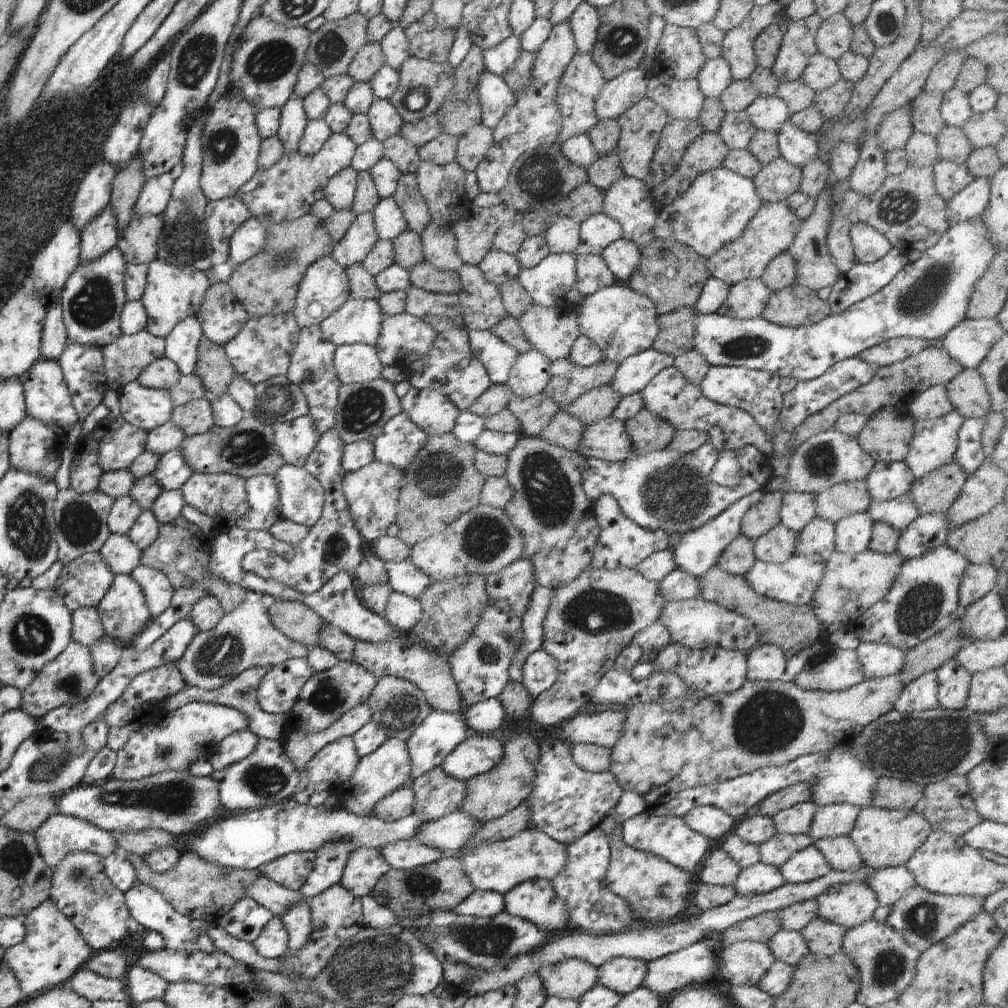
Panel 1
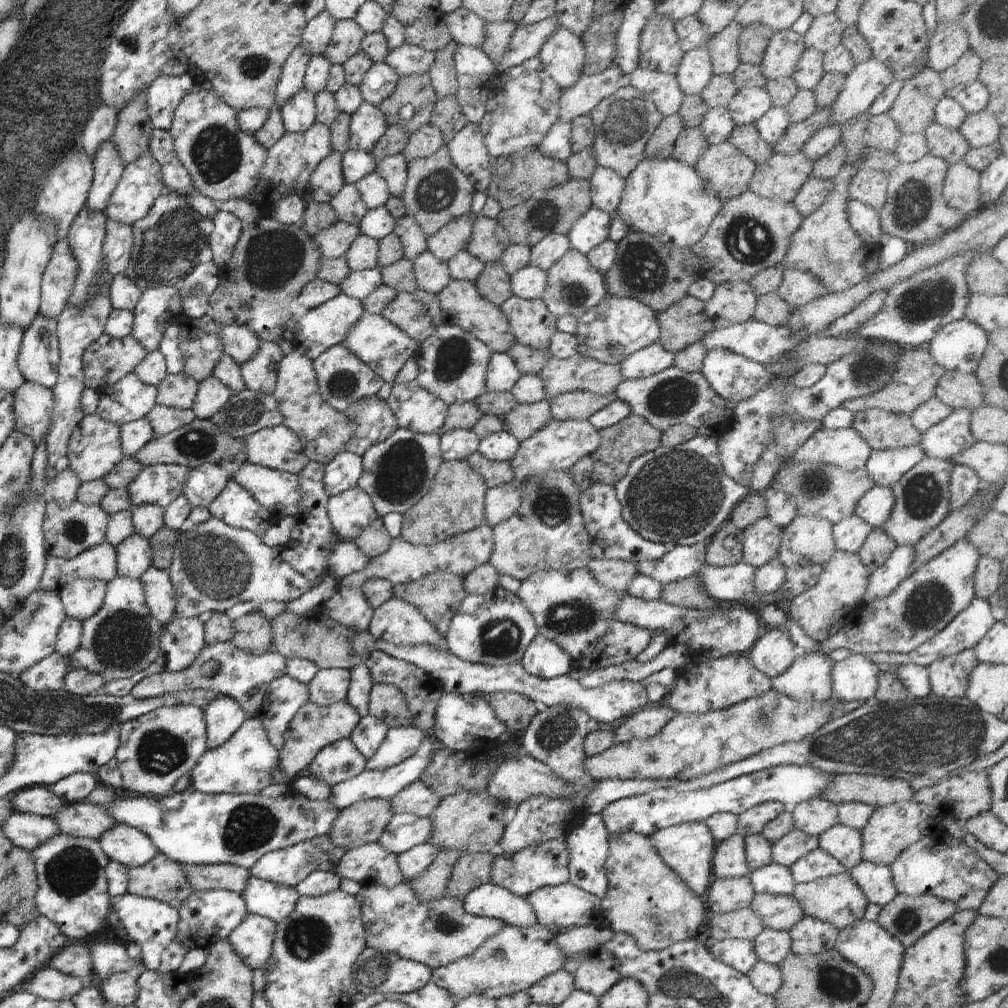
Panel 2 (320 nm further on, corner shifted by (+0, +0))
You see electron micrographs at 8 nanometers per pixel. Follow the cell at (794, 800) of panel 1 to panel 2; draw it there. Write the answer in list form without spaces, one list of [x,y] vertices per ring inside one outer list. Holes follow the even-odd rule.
[[[780,801],[765,802],[756,805],[754,808],[749,808],[738,815],[738,834],[743,837],[760,835],[761,830],[768,822],[788,809],[790,807]]]

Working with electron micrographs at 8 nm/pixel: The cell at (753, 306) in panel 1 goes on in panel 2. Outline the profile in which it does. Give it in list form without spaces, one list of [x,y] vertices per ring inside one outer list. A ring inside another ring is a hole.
[[[724,283],[705,302],[705,311],[716,329],[737,325],[753,318],[757,296],[749,283]]]

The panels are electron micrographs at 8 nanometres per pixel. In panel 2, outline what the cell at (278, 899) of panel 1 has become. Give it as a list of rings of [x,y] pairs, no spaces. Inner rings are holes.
[[[216,863],[213,865],[186,865],[180,864],[192,890],[228,889],[240,893],[244,890],[249,869],[238,865]]]

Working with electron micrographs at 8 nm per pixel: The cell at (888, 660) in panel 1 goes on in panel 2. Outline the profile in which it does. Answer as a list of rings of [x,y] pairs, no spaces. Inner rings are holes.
[[[851,654],[846,660],[835,662],[831,670],[832,698],[873,702],[882,669],[862,654]]]

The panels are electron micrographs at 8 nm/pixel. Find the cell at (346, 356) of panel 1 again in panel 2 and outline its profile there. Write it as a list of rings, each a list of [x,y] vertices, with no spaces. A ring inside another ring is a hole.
[[[342,345],[321,352],[312,361],[312,368],[316,373],[320,396],[328,406],[341,413],[345,413],[350,404],[357,400],[376,396],[385,383],[367,364]]]

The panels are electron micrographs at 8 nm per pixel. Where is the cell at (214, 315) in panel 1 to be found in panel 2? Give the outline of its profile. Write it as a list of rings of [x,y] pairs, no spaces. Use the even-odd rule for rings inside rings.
[[[238,325],[221,326],[223,352],[229,354],[238,366],[247,363],[259,351],[261,340],[246,327]]]

